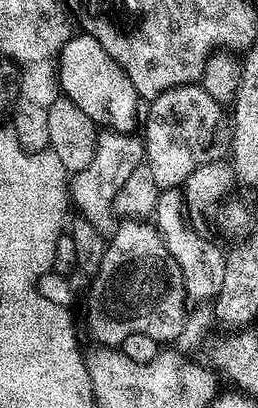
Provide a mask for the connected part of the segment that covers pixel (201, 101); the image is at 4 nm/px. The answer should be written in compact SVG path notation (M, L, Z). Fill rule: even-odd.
M193 83L190 85L176 85L167 89L157 97L151 98L148 109L148 122L144 125L142 140L144 142L144 155L147 165L154 177L154 183L160 191L174 189L183 186L187 177L202 163L214 163L221 160L230 149L230 117L225 106L210 91L206 91L203 85Z

